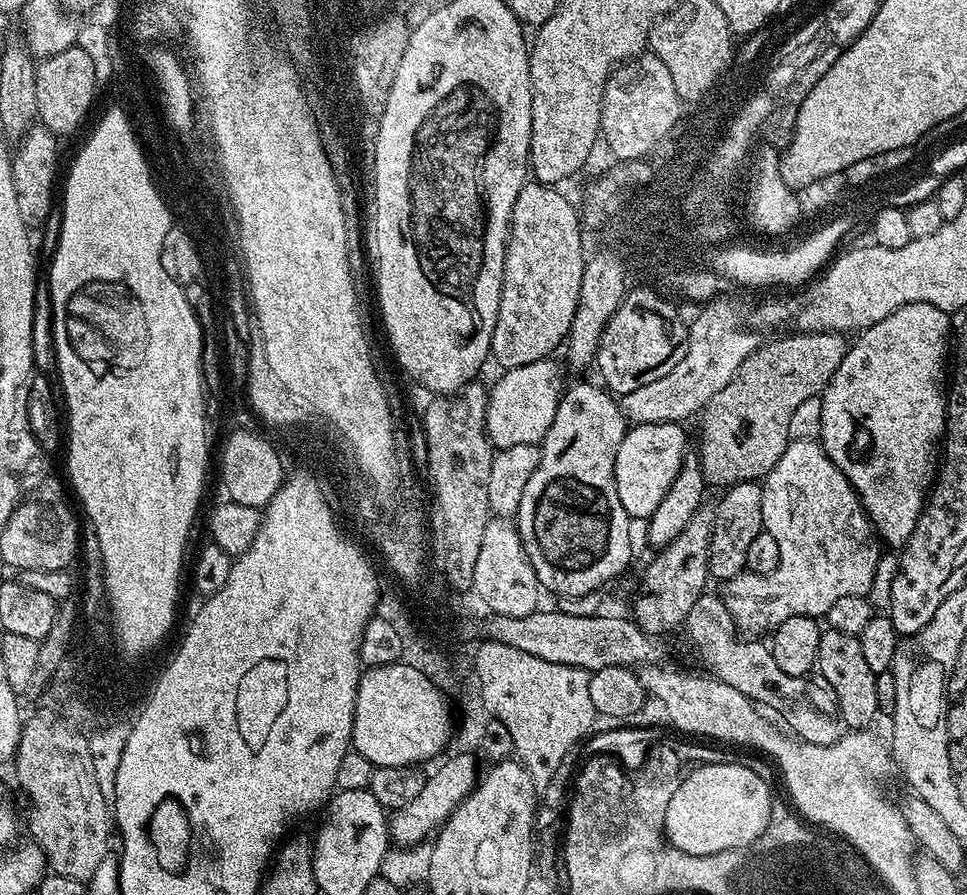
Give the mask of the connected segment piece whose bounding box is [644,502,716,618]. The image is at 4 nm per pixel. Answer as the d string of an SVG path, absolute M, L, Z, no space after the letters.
M705 502L686 522L686 527L674 542L670 542L666 547L659 549L652 560L652 568L644 572L644 588L648 592L653 592L656 596L676 596L680 595L679 615L686 615L693 609L694 602L698 601L700 595L706 592L710 584L708 575L708 555L710 554L710 538L714 530L714 518L716 517L715 507L711 503Z

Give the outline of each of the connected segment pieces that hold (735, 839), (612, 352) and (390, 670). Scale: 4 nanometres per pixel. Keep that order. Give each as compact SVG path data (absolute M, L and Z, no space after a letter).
M729 762L727 764L703 764L694 769L692 773L685 775L681 779L678 790L674 790L674 798L670 798L670 806L666 806L666 818L664 819L664 835L669 844L673 848L682 850L686 854L694 854L695 856L718 855L722 850L730 850L731 848L747 849L749 846L755 845L760 835L760 828L764 828L764 820L768 820L768 801L774 797L773 790L768 789L768 784L755 772L752 768L747 768L744 764L736 764Z
M629 287L624 301L610 322L606 322L606 330L602 330L594 368L600 371L603 387L613 394L625 396L630 390L638 390L638 386L666 378L688 353L689 325L680 321L675 306L666 297L659 296L655 287L649 287Z
M401 662L361 671L354 702L352 748L378 768L423 765L423 760L432 760L439 752L443 753L454 736L454 721L448 704L450 706L449 697L426 674Z

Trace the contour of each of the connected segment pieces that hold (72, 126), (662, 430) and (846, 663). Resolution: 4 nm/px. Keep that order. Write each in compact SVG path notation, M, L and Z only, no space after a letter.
M73 46L62 50L53 56L45 56L36 65L38 94L37 114L39 123L57 138L68 136L80 128L80 123L88 116L88 111L94 108L97 99L98 83L95 78L94 63L86 51Z
M683 423L675 424L638 424L629 427L622 438L622 446L618 446L618 454L614 462L614 478L618 490L618 502L622 502L622 510L633 521L647 521L649 516L658 510L658 502L666 498L670 490L670 482L678 478L678 470L684 461L686 445L684 445Z
M828 628L821 631L818 642L818 658L816 668L822 678L830 682L837 694L838 710L841 711L841 718L844 719L845 729L864 730L875 716L878 716L878 690L876 689L877 673L866 666L866 658L862 655L862 646L858 636L842 634L838 630Z

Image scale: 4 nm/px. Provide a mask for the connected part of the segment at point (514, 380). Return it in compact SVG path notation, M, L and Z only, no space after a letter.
M549 358L530 362L530 366L518 366L501 371L496 385L491 385L488 393L488 413L486 430L488 441L493 449L499 450L510 446L540 444L544 435L554 422L554 414L560 405L560 397L566 384L560 381L560 368L555 359Z

